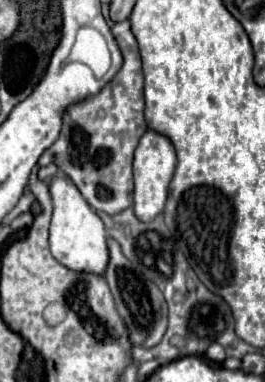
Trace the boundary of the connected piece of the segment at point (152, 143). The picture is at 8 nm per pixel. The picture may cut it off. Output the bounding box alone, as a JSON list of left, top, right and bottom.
[133,130,175,222]

